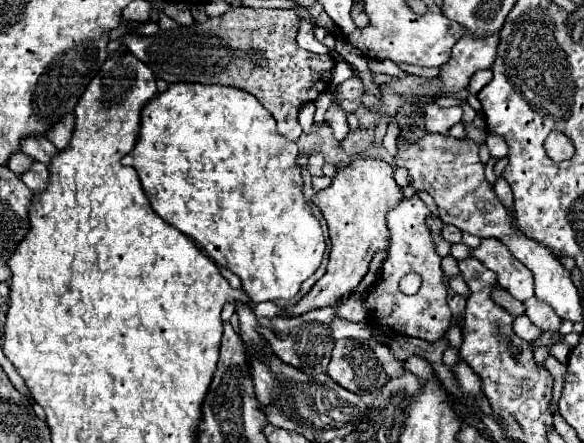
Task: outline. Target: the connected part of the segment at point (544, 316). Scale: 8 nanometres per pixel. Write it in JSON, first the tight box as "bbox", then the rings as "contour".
{"bbox":[523,297,561,331],"contour":[[[531,297],[527,301],[523,301],[525,305],[525,315],[533,321],[533,325],[537,325],[539,329],[551,329],[551,331],[557,331],[559,325],[561,325],[561,319],[553,313],[553,309],[539,301],[537,297]]]}

